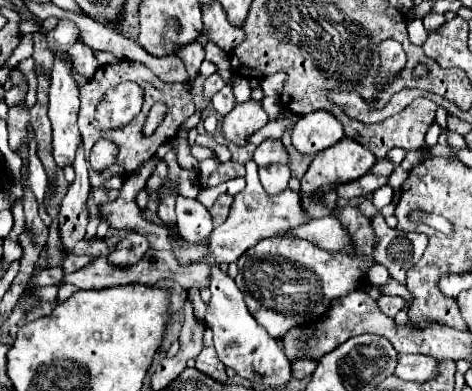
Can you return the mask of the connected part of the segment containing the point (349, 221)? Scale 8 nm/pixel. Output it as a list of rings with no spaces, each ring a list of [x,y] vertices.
[[[355,205],[341,207],[337,217],[349,231],[355,259],[351,259],[343,251],[329,253],[319,245],[297,237],[271,237],[259,241],[253,249],[249,249],[249,253],[245,253],[245,257],[239,257],[239,273],[235,277],[235,283],[245,295],[249,313],[261,327],[267,329],[273,339],[279,339],[297,325],[317,323],[329,311],[333,299],[355,291],[365,281],[365,273],[375,261],[373,251],[377,247],[371,219],[365,217]]]

